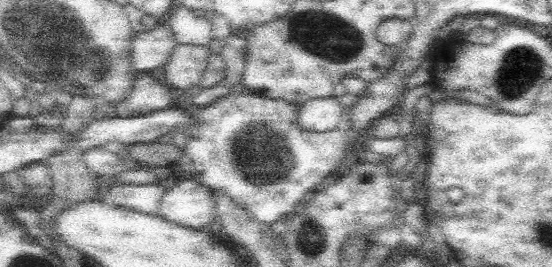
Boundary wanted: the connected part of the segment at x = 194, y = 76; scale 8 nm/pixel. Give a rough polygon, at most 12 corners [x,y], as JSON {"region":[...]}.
{"region":[[177,45],[164,82],[181,94],[199,85],[209,45]]}

